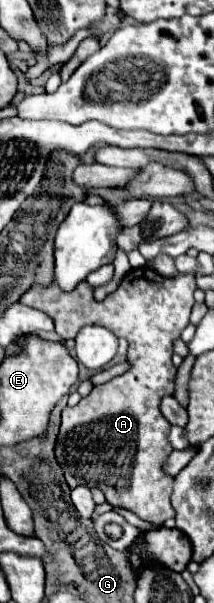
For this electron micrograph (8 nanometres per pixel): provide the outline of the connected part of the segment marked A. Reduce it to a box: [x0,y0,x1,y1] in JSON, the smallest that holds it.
[20,267,198,524]

